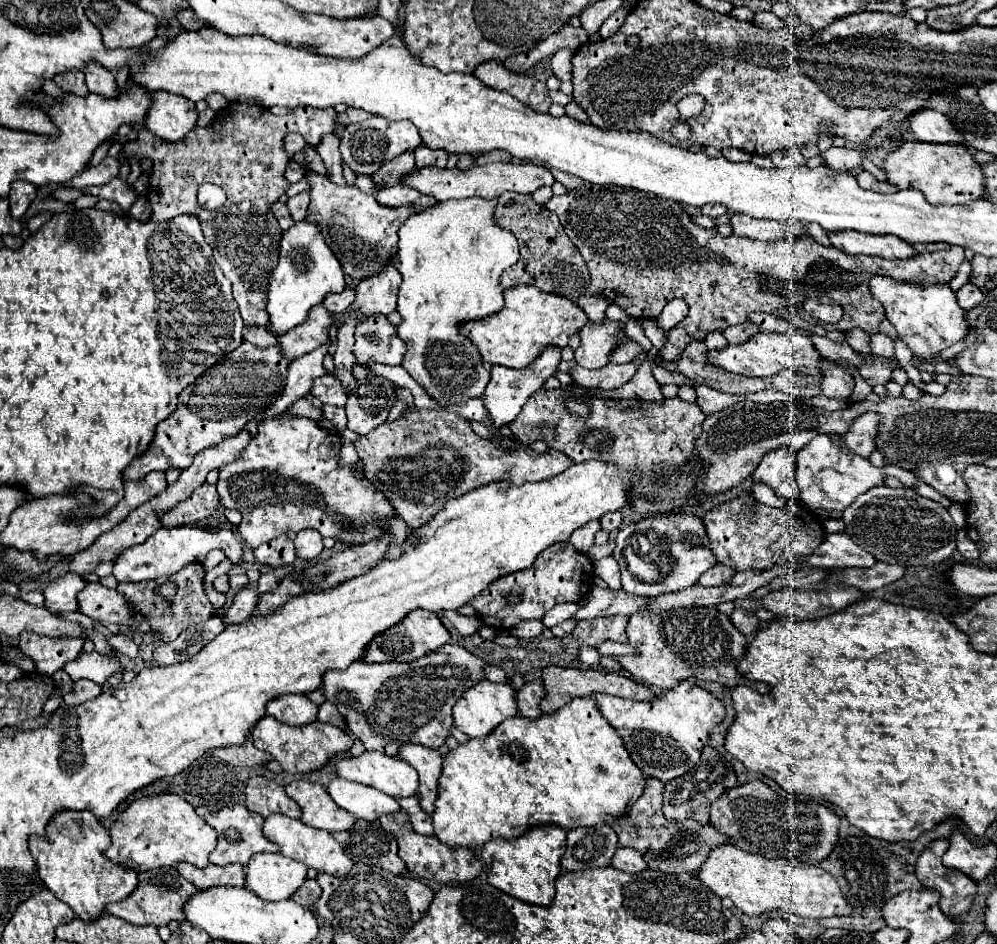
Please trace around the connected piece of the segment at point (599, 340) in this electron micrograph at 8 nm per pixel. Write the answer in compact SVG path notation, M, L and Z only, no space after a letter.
M609 317L603 319L601 325L597 323L587 323L581 329L581 345L575 349L575 361L581 367L587 369L601 369L609 363L611 353L629 337L623 331L621 321L613 321Z

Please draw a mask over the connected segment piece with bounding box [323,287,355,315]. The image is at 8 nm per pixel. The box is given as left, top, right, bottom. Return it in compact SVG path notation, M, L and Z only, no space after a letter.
M345 287L345 291L343 293L339 293L339 295L327 295L327 299L323 301L323 305L331 311L331 313L343 313L351 303L355 301L355 289L351 289L351 287Z

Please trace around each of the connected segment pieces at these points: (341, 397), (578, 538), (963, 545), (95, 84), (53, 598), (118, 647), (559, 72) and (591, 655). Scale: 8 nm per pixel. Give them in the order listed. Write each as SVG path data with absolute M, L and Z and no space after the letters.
M323 375L315 379L309 395L317 397L325 405L341 405L341 407L345 405L345 399L347 399L343 387L339 387L339 381L333 375Z
M595 519L595 521L589 521L589 523L585 523L583 527L579 527L579 531L575 531L575 535L571 535L571 545L575 545L579 551L583 551L583 553L587 553L591 547L593 547L593 537L595 537L595 533L601 529L601 525L599 525L599 521Z
M959 531L957 533L957 551L965 557L965 559L969 559L969 561L979 561L979 549L977 549L977 545L967 537L967 531Z
M91 63L91 67L85 71L85 81L87 81L87 87L91 93L97 93L97 95L107 97L107 99L119 95L113 73L99 67L97 63Z
M65 573L55 581L49 581L49 585L43 591L45 607L51 613L67 613L77 609L77 593L87 583L77 573Z
M122 633L112 635L109 639L109 645L117 652L125 654L130 658L136 658L139 655L138 645L136 646L132 639Z
M559 49L557 53L553 53L551 67L557 79L571 79L571 57L573 57L571 49Z
M581 647L579 649L579 657L591 669L595 669L599 665L599 661L601 661L601 653L597 653L597 649L593 649L593 647Z

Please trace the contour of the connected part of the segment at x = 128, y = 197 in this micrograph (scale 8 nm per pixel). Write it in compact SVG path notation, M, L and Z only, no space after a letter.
M115 177L113 181L103 185L103 187L87 187L83 189L85 195L95 195L99 199L107 199L118 203L125 211L129 211L129 207L133 205L133 201L138 198L133 187L127 187L127 183L119 177Z

